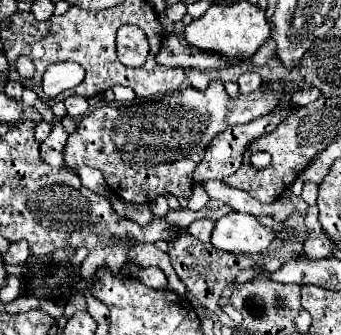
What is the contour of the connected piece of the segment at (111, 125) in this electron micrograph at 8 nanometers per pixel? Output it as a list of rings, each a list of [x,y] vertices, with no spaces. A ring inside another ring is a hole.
[[[217,80],[205,92],[185,88],[155,100],[139,100],[125,108],[101,106],[83,116],[67,140],[65,166],[71,170],[79,166],[101,170],[107,186],[127,202],[151,204],[163,194],[189,200],[193,170],[203,160],[207,144],[231,126],[269,114],[285,96],[299,90],[301,86],[295,82],[267,82],[267,88],[261,86],[251,94],[231,98]]]

